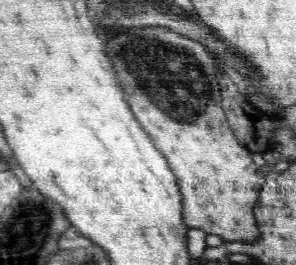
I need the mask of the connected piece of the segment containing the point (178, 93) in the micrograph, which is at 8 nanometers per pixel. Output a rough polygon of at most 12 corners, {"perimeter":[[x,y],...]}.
{"perimeter":[[166,27],[105,45],[184,224],[256,242],[266,176],[210,53]]}

